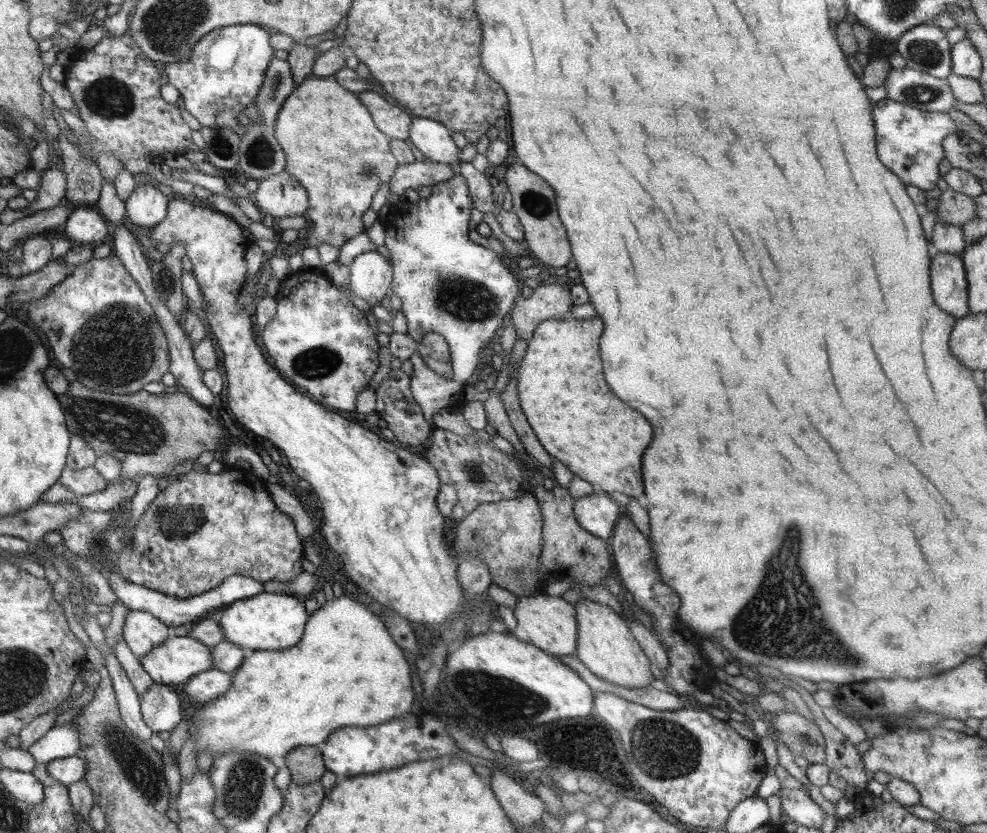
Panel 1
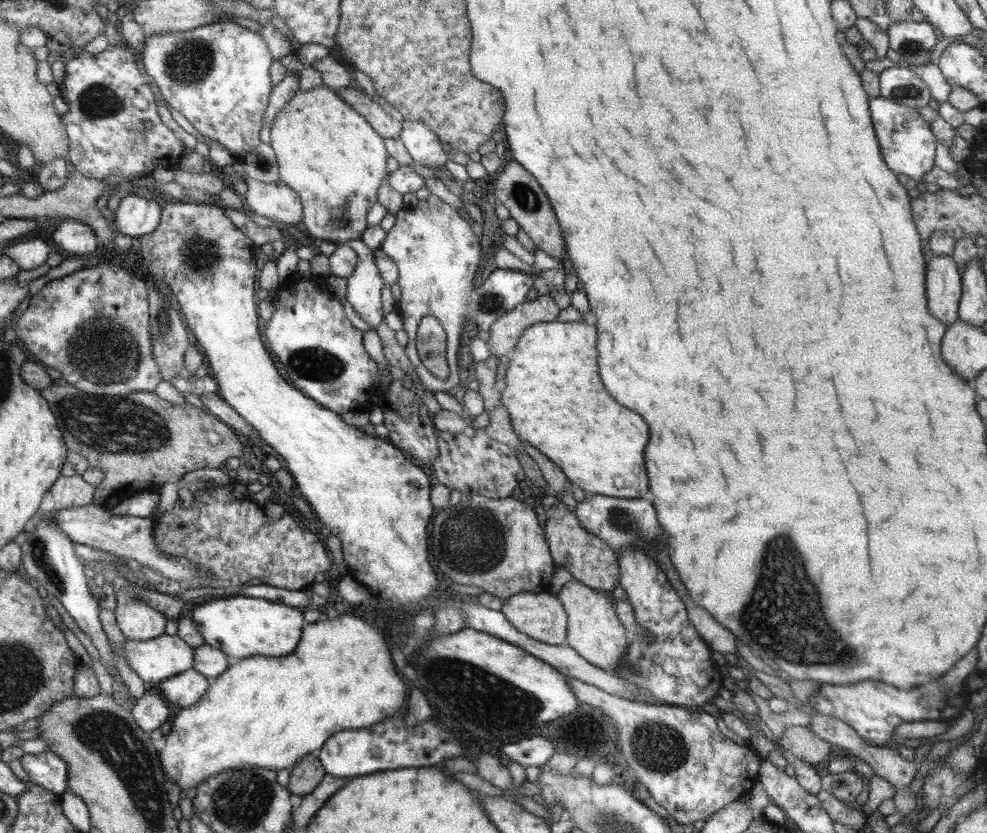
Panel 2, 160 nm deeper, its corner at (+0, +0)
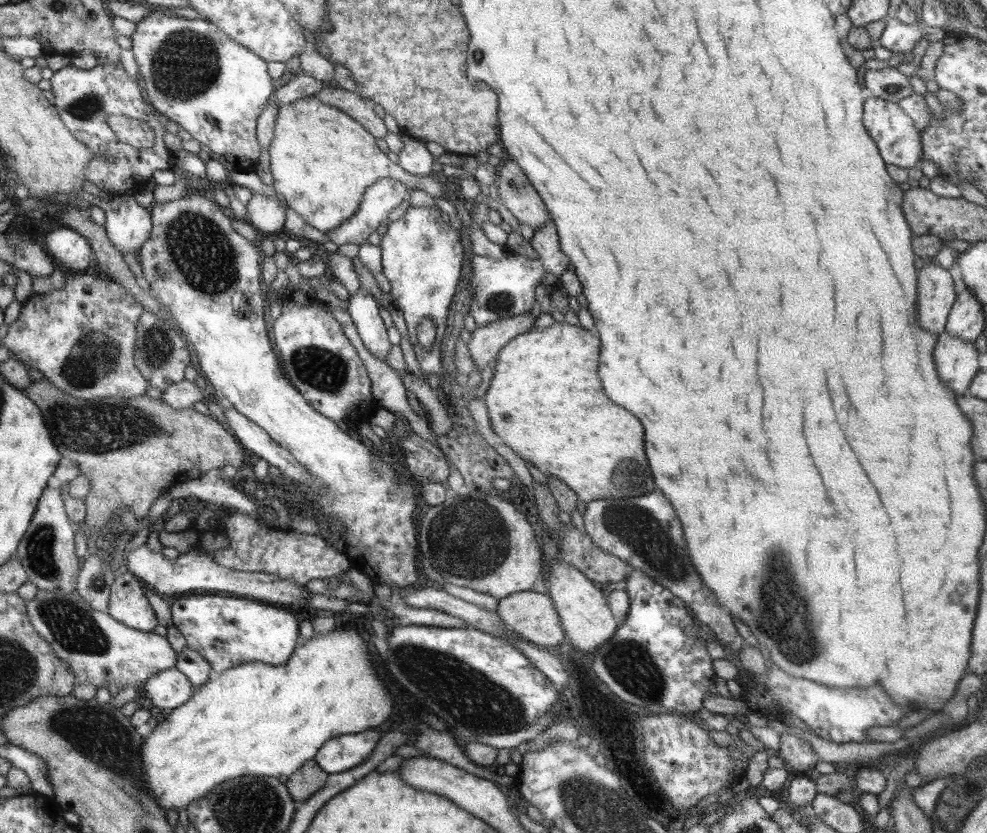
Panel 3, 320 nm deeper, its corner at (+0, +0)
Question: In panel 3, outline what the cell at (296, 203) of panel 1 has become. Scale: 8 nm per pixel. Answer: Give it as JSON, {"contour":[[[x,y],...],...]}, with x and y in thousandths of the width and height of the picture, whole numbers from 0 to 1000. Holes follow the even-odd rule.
{"contour":[[[262,232],[256,233],[250,245],[249,265],[257,274],[280,281],[288,274],[290,256],[282,239]]]}

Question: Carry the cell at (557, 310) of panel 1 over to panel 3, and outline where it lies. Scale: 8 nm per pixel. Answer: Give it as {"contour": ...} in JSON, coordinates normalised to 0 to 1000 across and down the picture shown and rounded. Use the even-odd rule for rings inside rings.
{"contour":[[[532,375],[519,382],[504,384],[489,393],[483,391],[478,396],[473,417],[480,437],[484,437],[484,443],[491,442],[496,435],[501,435],[516,408],[537,397],[542,383],[539,376]]]}

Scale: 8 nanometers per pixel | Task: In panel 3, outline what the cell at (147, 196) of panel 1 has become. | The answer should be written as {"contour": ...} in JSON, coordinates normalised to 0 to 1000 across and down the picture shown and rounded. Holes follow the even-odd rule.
{"contour":[[[135,233],[116,234],[110,241],[96,244],[105,252],[105,275],[113,294],[124,305],[144,298],[155,279],[152,250],[144,248]]]}

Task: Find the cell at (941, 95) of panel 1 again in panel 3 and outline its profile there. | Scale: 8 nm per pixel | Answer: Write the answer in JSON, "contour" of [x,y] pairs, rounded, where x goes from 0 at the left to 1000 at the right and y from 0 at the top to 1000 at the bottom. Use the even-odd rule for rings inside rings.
{"contour":[[[907,80],[875,84],[872,90],[873,102],[878,113],[893,118],[893,120],[910,124],[910,120],[926,113],[922,102],[922,94],[912,88]]]}

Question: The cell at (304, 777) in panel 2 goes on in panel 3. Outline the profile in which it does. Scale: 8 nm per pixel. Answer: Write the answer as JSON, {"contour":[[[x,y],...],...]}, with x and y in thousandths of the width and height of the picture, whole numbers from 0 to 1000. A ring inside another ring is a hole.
{"contour":[[[320,910],[310,915],[300,929],[293,932],[291,941],[297,959],[308,963],[318,956],[328,944],[331,932]]]}

